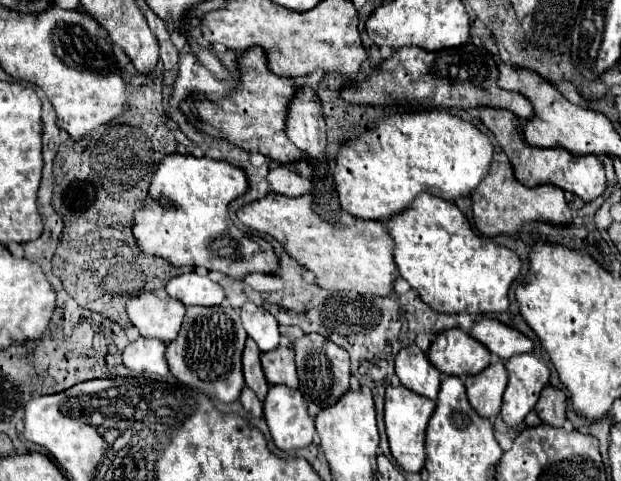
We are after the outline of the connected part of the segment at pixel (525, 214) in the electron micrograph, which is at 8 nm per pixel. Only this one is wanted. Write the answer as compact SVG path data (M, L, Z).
M493 160L487 178L471 192L469 198L471 198L471 210L473 210L473 224L485 236L497 236L497 234L513 236L519 232L523 224L535 222L535 220L557 224L557 226L567 226L571 222L571 210L565 202L561 188L553 184L527 188L515 178L509 162Z

